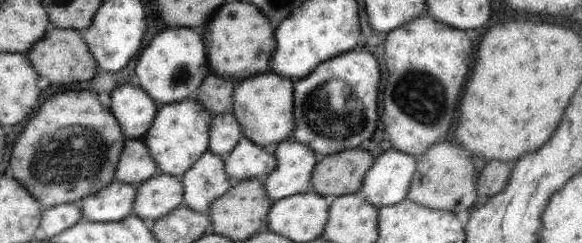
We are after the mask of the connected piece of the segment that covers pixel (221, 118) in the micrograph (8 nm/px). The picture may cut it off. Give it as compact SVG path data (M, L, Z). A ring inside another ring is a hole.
M231 112L214 115L209 124L207 151L223 159L232 152L240 135L240 125Z

